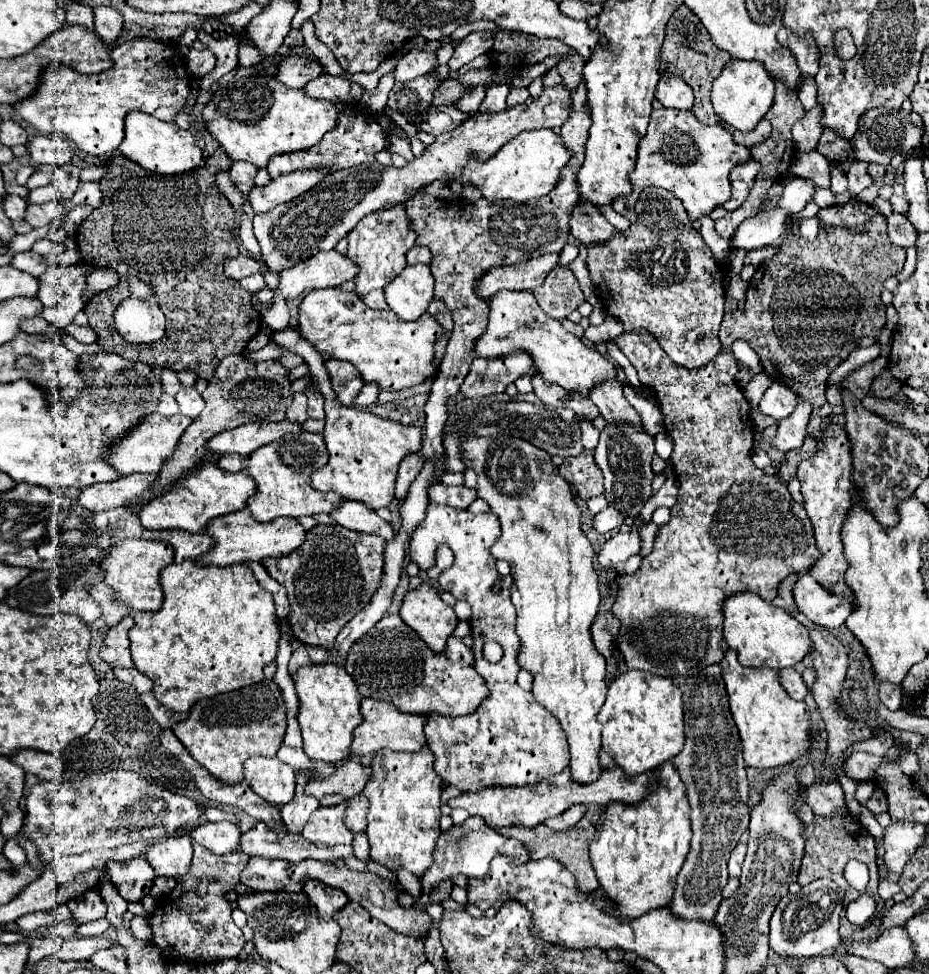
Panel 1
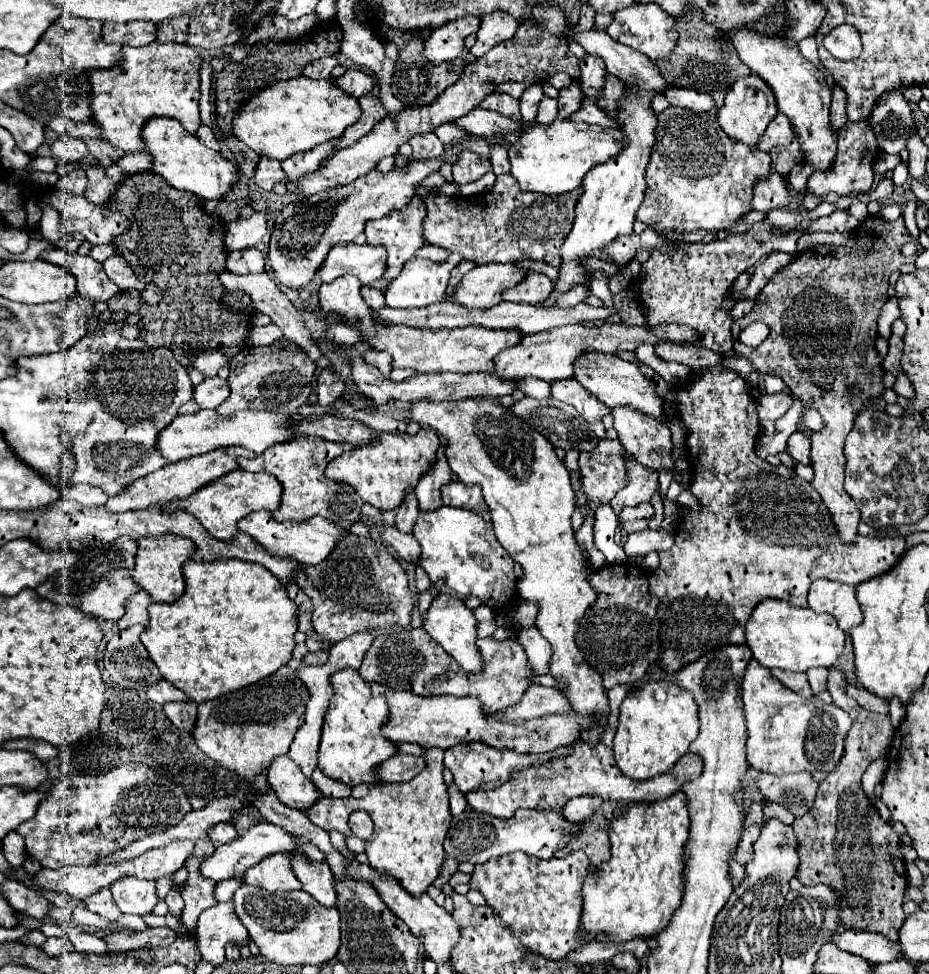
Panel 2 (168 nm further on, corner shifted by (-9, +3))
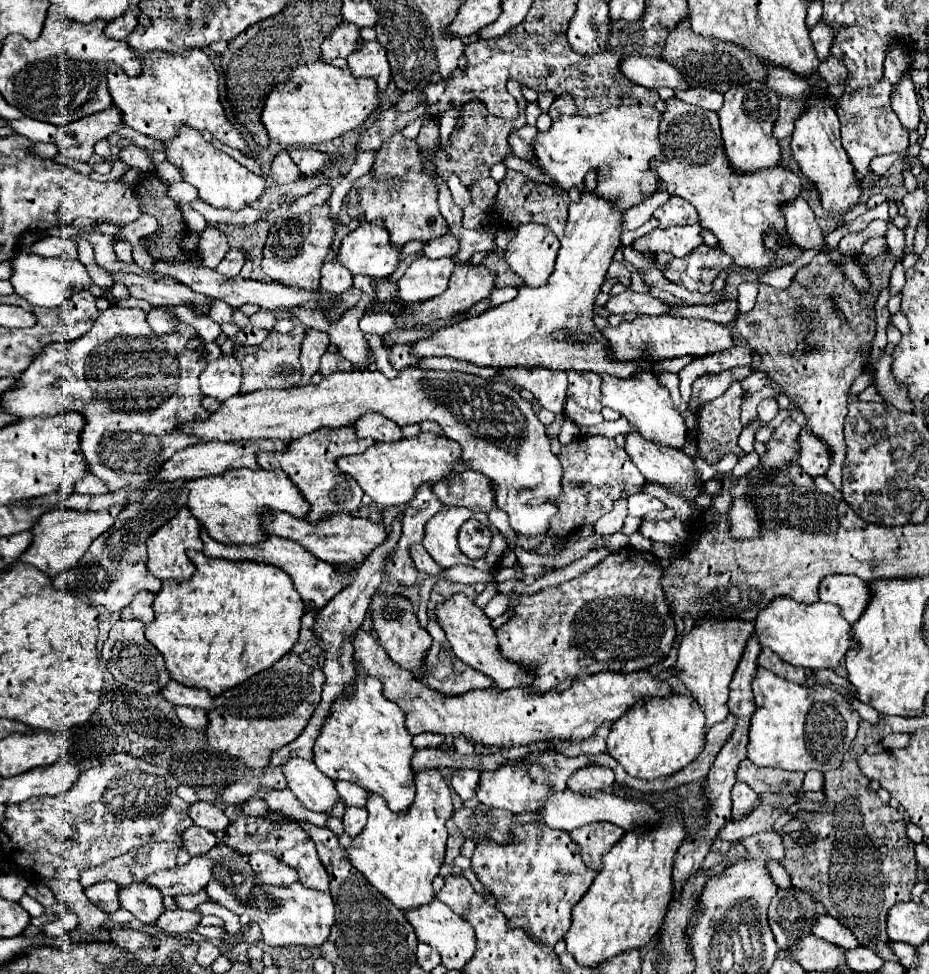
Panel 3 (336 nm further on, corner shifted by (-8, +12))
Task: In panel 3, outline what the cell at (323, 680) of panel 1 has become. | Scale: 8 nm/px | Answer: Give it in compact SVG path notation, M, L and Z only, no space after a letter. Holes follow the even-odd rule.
M355 678L355 694L339 698L315 742L315 764L333 780L353 782L385 798L393 812L407 812L415 798L415 772L411 758L415 748L405 728L405 712L381 694L377 678Z

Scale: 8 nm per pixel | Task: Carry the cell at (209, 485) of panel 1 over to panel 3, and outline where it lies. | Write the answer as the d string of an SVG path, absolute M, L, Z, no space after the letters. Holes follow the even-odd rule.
M227 470L217 476L191 480L187 482L187 486L189 486L189 508L193 516L203 524L207 534L221 544L257 544L257 540L261 540L261 536L267 534L261 522L261 514L265 510L287 512L293 514L295 518L307 518L309 514L309 502L297 492L295 484L281 470Z

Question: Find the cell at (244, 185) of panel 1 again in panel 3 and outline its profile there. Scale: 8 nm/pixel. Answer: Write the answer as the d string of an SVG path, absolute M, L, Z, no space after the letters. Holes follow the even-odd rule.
M283 150L283 152L279 152L279 156L273 160L273 166L271 166L269 176L271 176L277 184L287 184L287 182L299 180L303 174L301 174L301 170L297 168L297 164L293 164L291 156Z

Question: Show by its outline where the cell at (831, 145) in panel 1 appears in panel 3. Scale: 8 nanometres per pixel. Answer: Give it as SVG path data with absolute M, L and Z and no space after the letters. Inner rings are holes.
M829 56L827 60L821 62L819 66L819 76L829 82L829 92L831 98L837 102L845 94L845 84L847 84L847 68L835 58Z

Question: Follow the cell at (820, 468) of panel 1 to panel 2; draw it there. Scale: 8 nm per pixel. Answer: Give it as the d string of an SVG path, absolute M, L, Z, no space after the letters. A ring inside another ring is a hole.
M868 215L860 227L854 231L854 245L830 245L824 247L824 253L818 253L816 249L800 251L794 255L794 259L776 271L766 287L758 293L754 309L732 323L732 335L736 339L734 349L742 357L750 359L754 369L760 373L770 373L778 375L790 389L792 393L802 401L804 407L814 407L822 413L824 417L824 431L812 433L812 451L810 451L810 461L814 469L814 479L810 485L820 493L824 505L828 507L832 521L838 529L838 537L842 543L854 543L858 537L858 525L862 521L860 509L854 505L852 497L844 491L844 467L846 467L846 455L844 455L844 439L852 431L854 419L858 411L868 403L872 405L872 399L882 399L884 393L884 369L882 369L882 359L874 347L874 341L878 337L876 329L876 319L880 315L882 305L888 299L888 279L892 271L900 269L900 265L908 263L902 255L902 245L910 241L910 235L904 227L904 219L898 221L886 221L880 215ZM752 321L764 321L770 327L770 335L758 345L758 347L746 347L738 341L738 333L748 327ZM854 387L854 393L848 389ZM854 401L854 403L852 403Z

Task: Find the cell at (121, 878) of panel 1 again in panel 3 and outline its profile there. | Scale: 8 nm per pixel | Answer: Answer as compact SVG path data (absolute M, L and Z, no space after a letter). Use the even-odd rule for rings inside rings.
M135 882L127 888L121 888L119 900L121 900L121 908L129 910L143 924L153 924L165 912L161 904L163 900L161 892L143 882Z

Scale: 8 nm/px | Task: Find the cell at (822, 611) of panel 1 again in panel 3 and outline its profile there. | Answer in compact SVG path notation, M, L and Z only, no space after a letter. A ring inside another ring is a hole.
M835 574L835 576L827 576L821 582L819 598L823 602L831 602L831 604L841 606L843 618L849 624L855 624L871 600L871 588L869 588L869 582L865 582L857 576Z

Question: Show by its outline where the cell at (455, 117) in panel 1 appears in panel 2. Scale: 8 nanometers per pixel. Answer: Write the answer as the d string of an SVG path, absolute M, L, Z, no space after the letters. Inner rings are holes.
M474 109L468 115L460 117L458 121L454 121L460 129L464 129L470 135L498 135L504 139L504 147L508 149L522 131L522 123L520 121L512 121L496 111L488 111L488 109Z

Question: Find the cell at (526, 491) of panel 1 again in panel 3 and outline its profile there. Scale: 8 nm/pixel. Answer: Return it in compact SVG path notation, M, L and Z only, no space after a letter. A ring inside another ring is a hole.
M419 366L403 368L401 374L393 380L385 378L379 370L349 370L349 372L333 372L329 378L323 378L319 384L309 384L301 388L289 390L255 390L251 394L237 394L221 404L217 412L213 412L205 422L195 420L193 424L183 424L181 430L189 436L197 436L201 440L257 440L257 438L281 438L281 440L297 440L317 428L339 428L353 424L359 416L367 412L383 414L385 418L397 422L399 426L417 424L425 420L437 422L449 440L455 440L463 448L461 460L487 478L491 478L497 506L509 514L511 528L523 536L539 536L547 532L549 520L555 516L557 508L549 502L531 508L527 500L531 498L557 498L561 496L561 462L551 452L549 438L545 434L545 426L533 414L531 404L521 398L521 394L497 380L485 380L465 372L439 372L439 370L423 370Z

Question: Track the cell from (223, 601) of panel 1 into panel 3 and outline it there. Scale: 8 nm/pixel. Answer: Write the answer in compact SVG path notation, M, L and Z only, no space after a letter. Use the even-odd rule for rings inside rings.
M189 550L187 556L197 568L195 574L185 582L163 584L153 602L155 620L145 626L145 636L165 658L173 680L219 696L291 652L305 604L281 568L209 558L197 550Z

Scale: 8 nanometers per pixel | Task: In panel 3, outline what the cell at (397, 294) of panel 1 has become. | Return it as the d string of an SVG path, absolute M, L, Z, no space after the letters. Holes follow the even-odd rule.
M427 256L417 258L397 282L401 302L419 302L429 300L447 290L449 278L455 270L453 258L431 260Z

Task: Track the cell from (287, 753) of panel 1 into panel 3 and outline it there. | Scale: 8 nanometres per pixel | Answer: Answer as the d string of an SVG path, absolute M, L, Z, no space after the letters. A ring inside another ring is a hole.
M335 782L335 784L337 784L337 792L341 794L345 806L365 808L365 804L367 804L367 792L361 786L349 784L349 782Z

